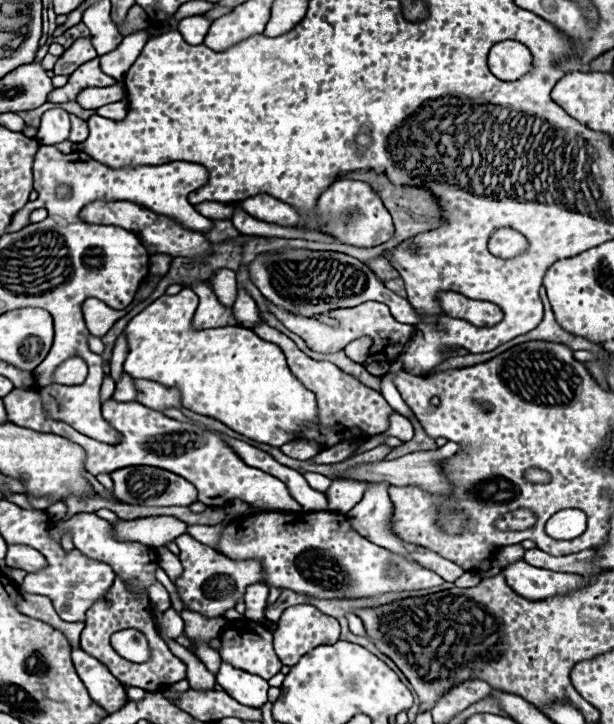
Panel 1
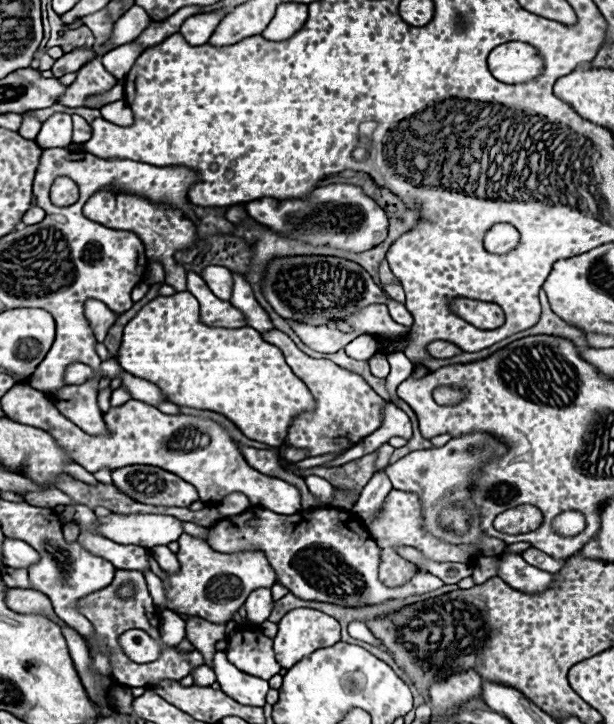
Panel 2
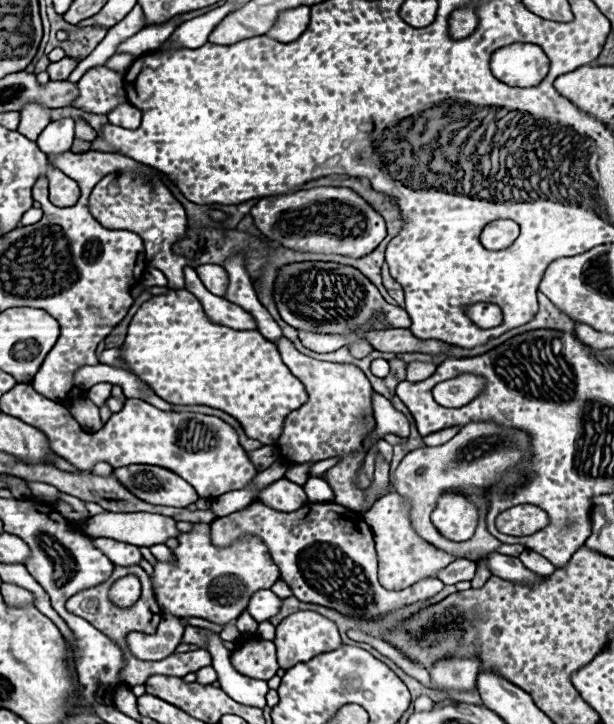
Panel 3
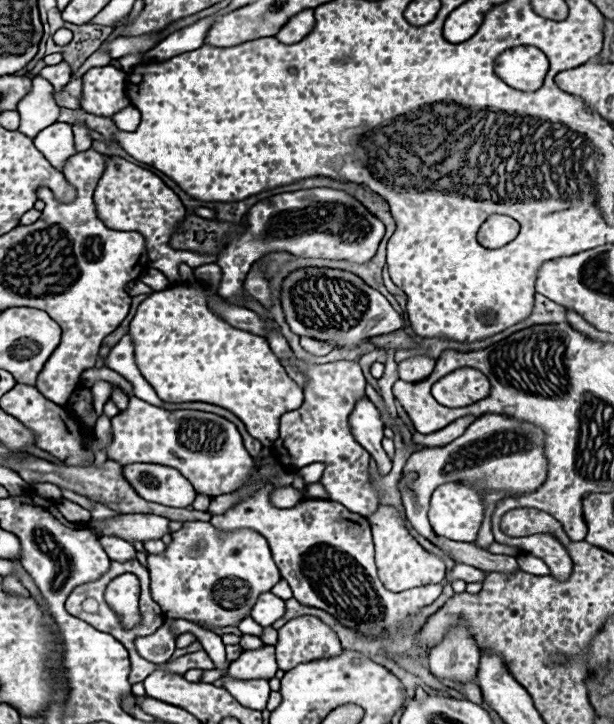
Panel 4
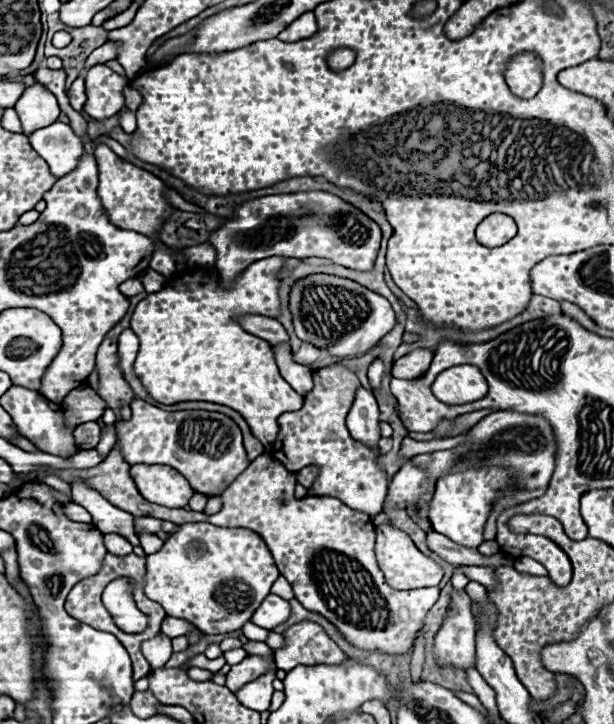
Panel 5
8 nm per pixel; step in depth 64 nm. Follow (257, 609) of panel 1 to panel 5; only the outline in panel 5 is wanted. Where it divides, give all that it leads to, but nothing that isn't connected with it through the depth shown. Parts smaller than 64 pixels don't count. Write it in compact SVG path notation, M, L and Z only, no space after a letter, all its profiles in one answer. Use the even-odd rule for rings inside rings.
M268 594L264 598L264 602L260 604L260 608L254 612L252 616L252 622L260 628L266 628L266 630L272 630L280 624L284 624L292 614L292 608L290 608L290 602L276 596L276 594Z

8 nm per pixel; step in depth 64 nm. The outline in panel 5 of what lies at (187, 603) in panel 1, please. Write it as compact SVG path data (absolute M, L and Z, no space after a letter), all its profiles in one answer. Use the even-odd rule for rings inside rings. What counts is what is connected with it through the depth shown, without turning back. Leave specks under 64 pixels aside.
M190 522L168 538L158 552L148 554L144 592L162 604L168 616L188 620L204 634L226 634L240 630L252 618L278 576L270 550L252 530ZM236 582L246 584L254 594L224 594L230 592L228 584Z

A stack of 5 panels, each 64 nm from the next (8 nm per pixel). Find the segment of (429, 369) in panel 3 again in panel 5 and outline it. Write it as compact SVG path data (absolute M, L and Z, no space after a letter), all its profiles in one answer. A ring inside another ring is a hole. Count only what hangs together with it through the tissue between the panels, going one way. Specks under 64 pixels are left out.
M428 348L412 350L412 352L408 352L406 356L398 358L392 364L392 376L398 376L398 378L416 378L416 376L422 376L422 372L426 370L426 364L432 362L432 356L434 354Z

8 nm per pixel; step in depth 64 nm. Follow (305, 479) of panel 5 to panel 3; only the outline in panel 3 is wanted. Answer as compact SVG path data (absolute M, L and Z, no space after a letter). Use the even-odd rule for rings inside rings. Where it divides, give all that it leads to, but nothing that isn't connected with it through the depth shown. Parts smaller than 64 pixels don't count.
M330 458L314 463L309 469L309 477L319 477L319 475L336 465L340 460L341 458Z

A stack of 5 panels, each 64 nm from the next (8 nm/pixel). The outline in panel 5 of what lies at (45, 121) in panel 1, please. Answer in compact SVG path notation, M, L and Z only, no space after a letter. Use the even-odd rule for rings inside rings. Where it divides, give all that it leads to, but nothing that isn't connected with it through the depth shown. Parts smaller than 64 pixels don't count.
M54 122L46 128L34 130L28 138L40 158L46 160L54 178L64 178L70 174L84 154L82 140L64 122Z

